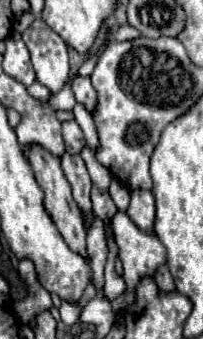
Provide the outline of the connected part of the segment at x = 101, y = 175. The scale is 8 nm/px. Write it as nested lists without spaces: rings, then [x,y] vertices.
[[[84,147],[82,159],[84,159],[86,167],[88,167],[88,173],[90,173],[90,179],[94,181],[94,185],[96,185],[98,189],[108,189],[108,185],[110,185],[110,181],[112,181],[112,175],[110,175],[110,171],[108,171],[104,165],[100,165],[100,163],[96,161],[96,157],[94,157],[94,153],[92,153],[90,147]]]

